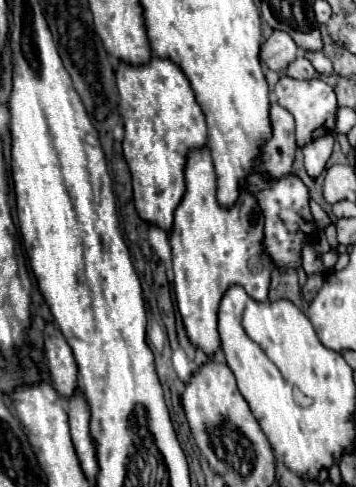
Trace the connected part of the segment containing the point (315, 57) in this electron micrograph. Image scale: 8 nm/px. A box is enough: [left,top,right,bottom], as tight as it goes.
[306,52,334,76]

